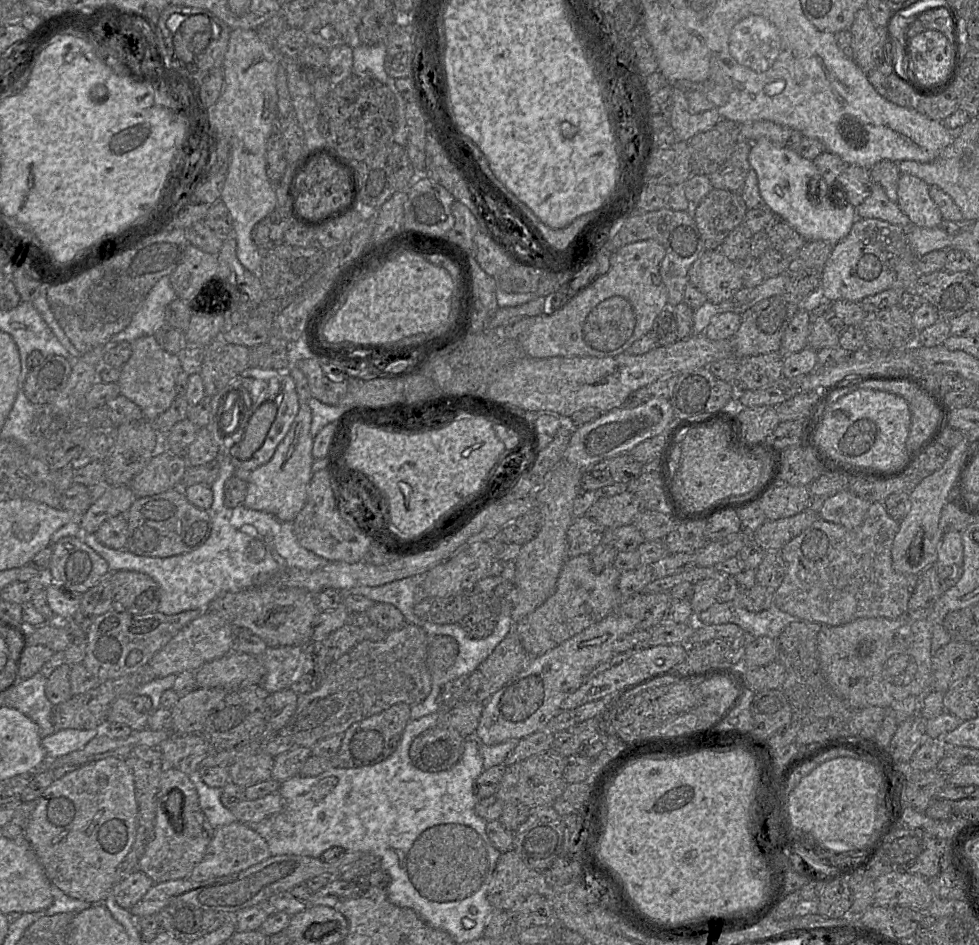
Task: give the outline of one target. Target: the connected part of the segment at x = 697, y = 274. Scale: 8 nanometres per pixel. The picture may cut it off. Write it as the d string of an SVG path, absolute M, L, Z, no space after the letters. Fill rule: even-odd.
M704 250L689 269L689 283L715 304L730 301L743 287L741 262L727 258L720 250Z

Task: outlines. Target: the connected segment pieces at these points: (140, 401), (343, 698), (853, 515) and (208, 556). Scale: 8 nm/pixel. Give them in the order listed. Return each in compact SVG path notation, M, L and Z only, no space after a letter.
M154 335L143 336L130 343L132 355L120 368L120 392L141 409L146 420L154 422L178 396L176 381L182 372L180 356L165 351Z
M410 623L388 631L381 641L363 639L329 663L321 684L315 690L298 695L294 713L278 734L290 737L296 746L312 748L329 736L343 735L353 723L391 705L422 702L431 690L427 648L425 631Z
M843 490L824 500L819 517L853 529L862 524L872 503L849 490Z
M219 455L216 460L219 462L220 473L217 480L210 486L213 492L213 503L208 510L211 518L211 533L199 549L167 558L138 556L126 549L114 550L104 546L97 540L95 534L83 533L77 520L56 531L52 536L51 543L56 544L65 537L82 537L85 544L107 562L110 572L127 570L150 576L160 587L160 601L157 611L165 615L174 615L190 610L203 611L208 608L214 599L225 593L235 593L265 583L276 583L273 577L286 570L315 570L329 563L326 559L305 549L298 543L293 531L293 522L278 520L272 514L249 509L243 504L235 508L227 507L225 505L225 484L234 476L236 468L226 457Z

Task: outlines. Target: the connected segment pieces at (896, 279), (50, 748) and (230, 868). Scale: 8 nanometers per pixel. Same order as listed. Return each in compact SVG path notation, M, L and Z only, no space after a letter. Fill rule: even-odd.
M857 218L848 235L833 245L822 269L820 288L825 301L844 299L861 302L867 296L889 289L912 290L919 274L917 258L909 245L906 228L879 219Z
M62 729L42 738L41 743L48 759L57 759L82 749L89 741L102 733L102 729Z
M233 822L215 828L214 835L200 863L192 870L189 878L194 882L227 876L243 871L271 857L267 842L253 829L242 822Z

